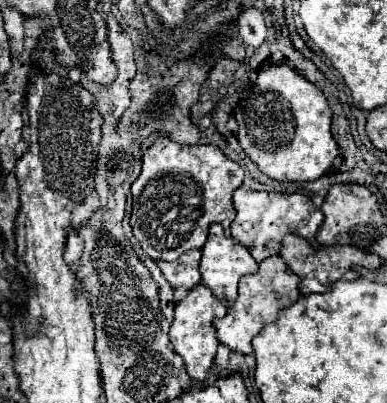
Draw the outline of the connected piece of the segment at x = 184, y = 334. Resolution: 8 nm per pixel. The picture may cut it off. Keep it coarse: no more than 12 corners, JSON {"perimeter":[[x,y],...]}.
{"perimeter":[[198,284],[176,304],[170,342],[202,382],[228,306]]}

